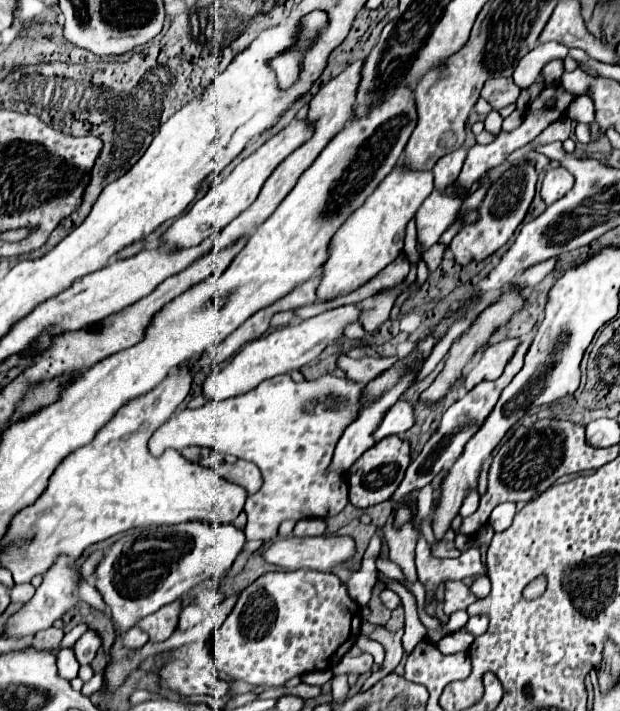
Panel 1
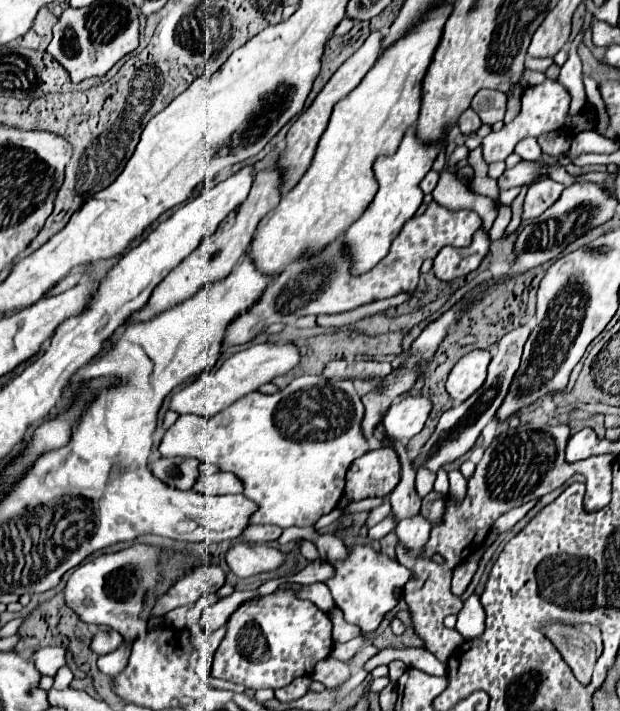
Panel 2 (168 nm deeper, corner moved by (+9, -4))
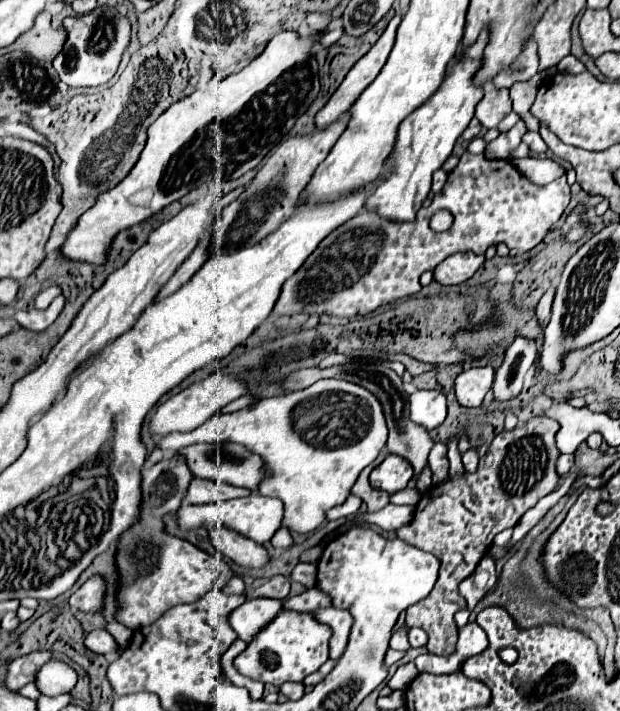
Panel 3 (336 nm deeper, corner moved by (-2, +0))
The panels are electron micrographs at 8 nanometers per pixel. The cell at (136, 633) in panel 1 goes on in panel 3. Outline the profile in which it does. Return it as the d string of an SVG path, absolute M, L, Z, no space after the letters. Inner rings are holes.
M95 629L95 631L91 631L85 637L85 645L93 653L103 653L103 655L117 649L117 641L115 641L115 637L107 629Z

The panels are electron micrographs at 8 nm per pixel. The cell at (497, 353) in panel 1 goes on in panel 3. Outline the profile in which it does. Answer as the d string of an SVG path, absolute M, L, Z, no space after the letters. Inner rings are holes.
M483 365L483 367L471 367L463 371L455 379L455 391L457 391L457 401L465 407L479 407L483 397L489 393L491 383L493 383L493 367Z

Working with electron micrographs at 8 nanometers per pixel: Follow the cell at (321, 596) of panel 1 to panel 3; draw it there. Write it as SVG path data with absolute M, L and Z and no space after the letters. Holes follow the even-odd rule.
M281 609L275 619L271 619L259 633L255 633L247 649L235 657L233 665L241 675L251 677L253 681L271 683L275 687L281 687L285 681L303 681L329 659L331 635L331 627L319 623L313 613Z

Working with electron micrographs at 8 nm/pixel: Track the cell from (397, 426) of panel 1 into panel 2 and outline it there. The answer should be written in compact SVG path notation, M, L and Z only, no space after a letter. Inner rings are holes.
M406 395L394 401L384 417L388 439L412 439L418 435L432 411L432 401L422 395Z

